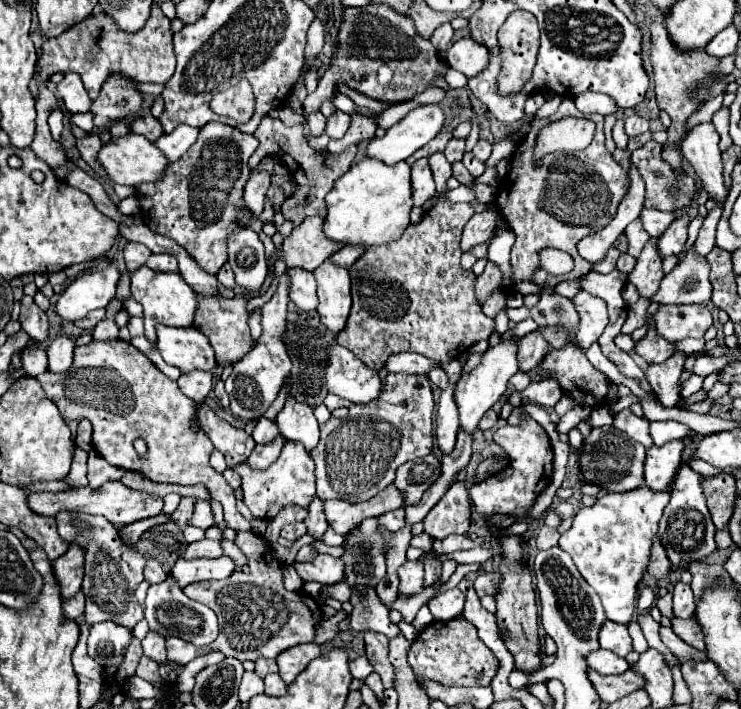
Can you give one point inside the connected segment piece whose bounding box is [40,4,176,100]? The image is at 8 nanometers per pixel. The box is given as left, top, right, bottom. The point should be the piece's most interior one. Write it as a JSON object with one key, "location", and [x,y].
{"location":[95,48]}

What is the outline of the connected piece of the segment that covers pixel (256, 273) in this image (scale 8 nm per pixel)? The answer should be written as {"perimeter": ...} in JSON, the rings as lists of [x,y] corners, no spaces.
{"perimeter":[[[250,228],[238,230],[228,242],[228,264],[236,276],[236,286],[244,292],[258,292],[266,280],[264,244]]]}

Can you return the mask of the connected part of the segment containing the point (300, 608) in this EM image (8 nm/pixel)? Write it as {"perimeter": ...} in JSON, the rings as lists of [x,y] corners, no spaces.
{"perimeter":[[[238,532],[236,546],[248,556],[250,574],[234,572],[230,578],[218,582],[194,582],[184,588],[190,598],[198,598],[198,602],[208,604],[220,616],[220,634],[218,638],[204,648],[196,648],[178,636],[166,636],[168,660],[186,664],[196,656],[218,650],[224,656],[234,656],[238,660],[256,660],[256,658],[276,658],[280,652],[304,644],[314,642],[318,620],[322,620],[322,610],[312,596],[300,592],[288,592],[282,582],[282,566],[272,556],[268,542],[254,532]]]}

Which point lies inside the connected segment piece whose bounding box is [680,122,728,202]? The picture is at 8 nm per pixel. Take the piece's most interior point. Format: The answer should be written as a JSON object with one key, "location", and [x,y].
{"location":[700,147]}

